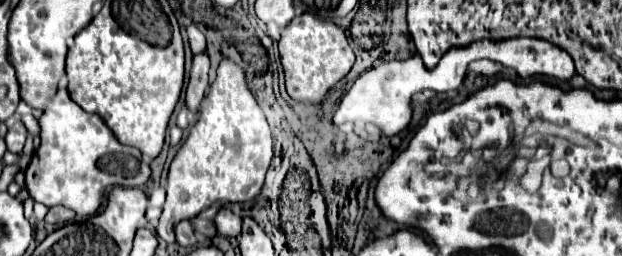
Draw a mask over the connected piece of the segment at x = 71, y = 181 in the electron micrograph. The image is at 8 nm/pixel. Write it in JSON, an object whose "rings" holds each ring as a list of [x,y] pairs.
{"rings":[[[64,85],[58,89],[56,99],[52,99],[48,111],[44,111],[40,117],[40,137],[42,137],[42,141],[40,141],[40,147],[36,149],[36,157],[30,159],[30,165],[26,167],[24,175],[26,175],[26,187],[28,187],[30,197],[38,203],[44,203],[46,207],[64,205],[64,207],[76,211],[78,217],[92,217],[92,215],[96,215],[96,211],[102,203],[102,195],[106,193],[106,189],[110,185],[140,187],[150,177],[150,167],[144,161],[142,153],[138,149],[122,145],[98,115],[86,113],[84,109],[80,109],[70,99]]]}

